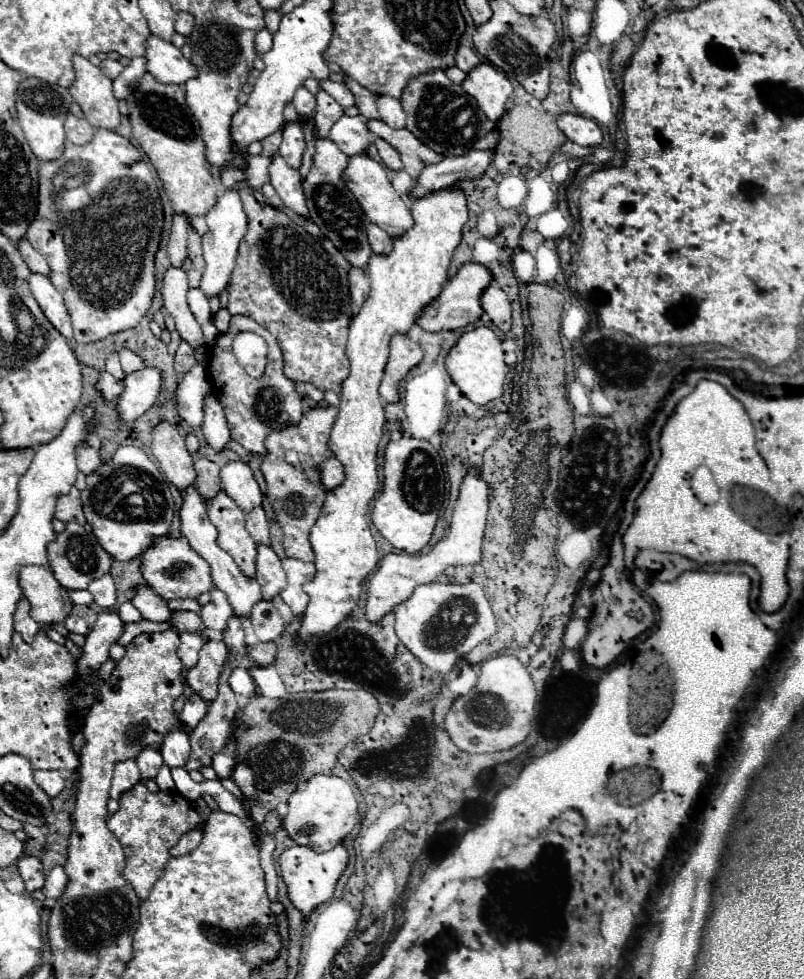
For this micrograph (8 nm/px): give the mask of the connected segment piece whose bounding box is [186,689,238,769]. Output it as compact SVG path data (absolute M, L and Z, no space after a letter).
M218 689L218 697L210 703L208 715L190 733L192 753L186 769L202 769L212 765L212 757L226 745L232 723L238 711L238 701L232 689Z

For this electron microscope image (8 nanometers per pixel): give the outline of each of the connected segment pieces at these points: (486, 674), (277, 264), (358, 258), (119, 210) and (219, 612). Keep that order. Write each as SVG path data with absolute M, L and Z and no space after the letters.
M508 653L484 661L478 685L454 701L446 715L446 731L454 745L468 753L492 753L520 745L532 729L536 713L536 687L526 665Z
M238 181L236 191L240 193L244 211L248 215L248 231L238 249L238 261L232 273L232 289L228 291L228 311L230 315L246 315L266 327L278 341L284 357L284 375L294 383L312 383L322 391L340 393L342 381L350 373L350 363L346 357L348 325L352 319L350 309L350 287L348 271L340 269L332 257L324 251L322 243L312 237L302 223L288 217L284 211L262 205L252 195L252 187L246 181Z
M314 139L316 153L312 157L312 169L308 175L310 183L310 215L312 221L322 229L322 233L342 251L342 255L354 265L354 267L366 267L368 259L372 255L372 249L368 247L368 237L362 225L362 211L348 187L342 181L342 173L348 167L348 155L344 155L332 139Z
M98 129L94 139L86 145L66 143L64 155L52 163L40 163L38 173L38 213L28 227L26 239L46 257L52 269L50 281L64 295L72 317L74 341L92 343L112 333L136 327L150 309L156 293L154 257L164 227L164 207L156 179L140 149L114 131Z
M212 589L210 591L212 599L208 605L202 607L202 619L204 619L204 625L208 629L216 629L216 631L224 631L226 625L228 625L228 619L234 615L232 611L232 605L228 603L226 595L220 591L220 589Z

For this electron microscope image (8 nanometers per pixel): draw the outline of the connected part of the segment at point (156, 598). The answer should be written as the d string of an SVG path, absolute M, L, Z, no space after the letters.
M138 587L132 603L142 613L142 617L148 621L164 623L170 619L170 611L166 607L166 601L148 587Z

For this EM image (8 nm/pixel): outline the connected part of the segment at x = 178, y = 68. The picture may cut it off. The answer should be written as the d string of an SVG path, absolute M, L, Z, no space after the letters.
M154 35L146 43L146 59L148 73L152 73L160 83L166 85L182 85L198 75L196 65L184 59L178 47Z

